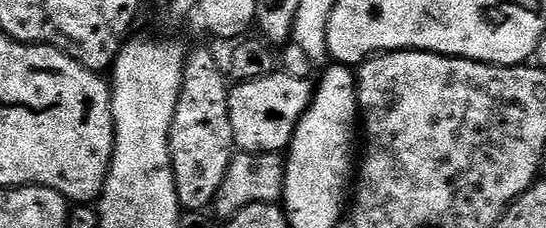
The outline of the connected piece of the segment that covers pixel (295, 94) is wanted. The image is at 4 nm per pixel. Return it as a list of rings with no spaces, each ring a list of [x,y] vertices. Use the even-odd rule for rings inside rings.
[[[280,71],[263,79],[234,84],[229,91],[229,118],[234,146],[243,153],[280,154],[288,150],[297,124],[313,101],[314,88],[312,80],[291,79],[291,75]]]

